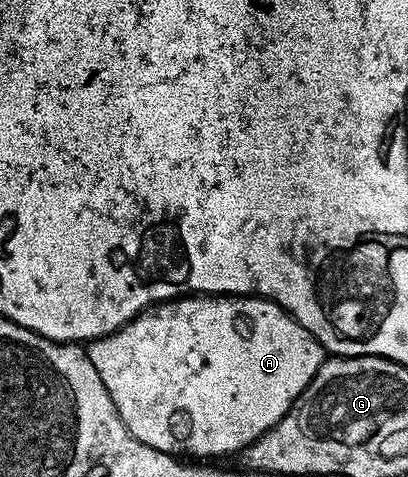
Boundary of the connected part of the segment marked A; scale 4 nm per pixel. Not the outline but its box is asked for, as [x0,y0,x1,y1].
[87,295,327,459]

